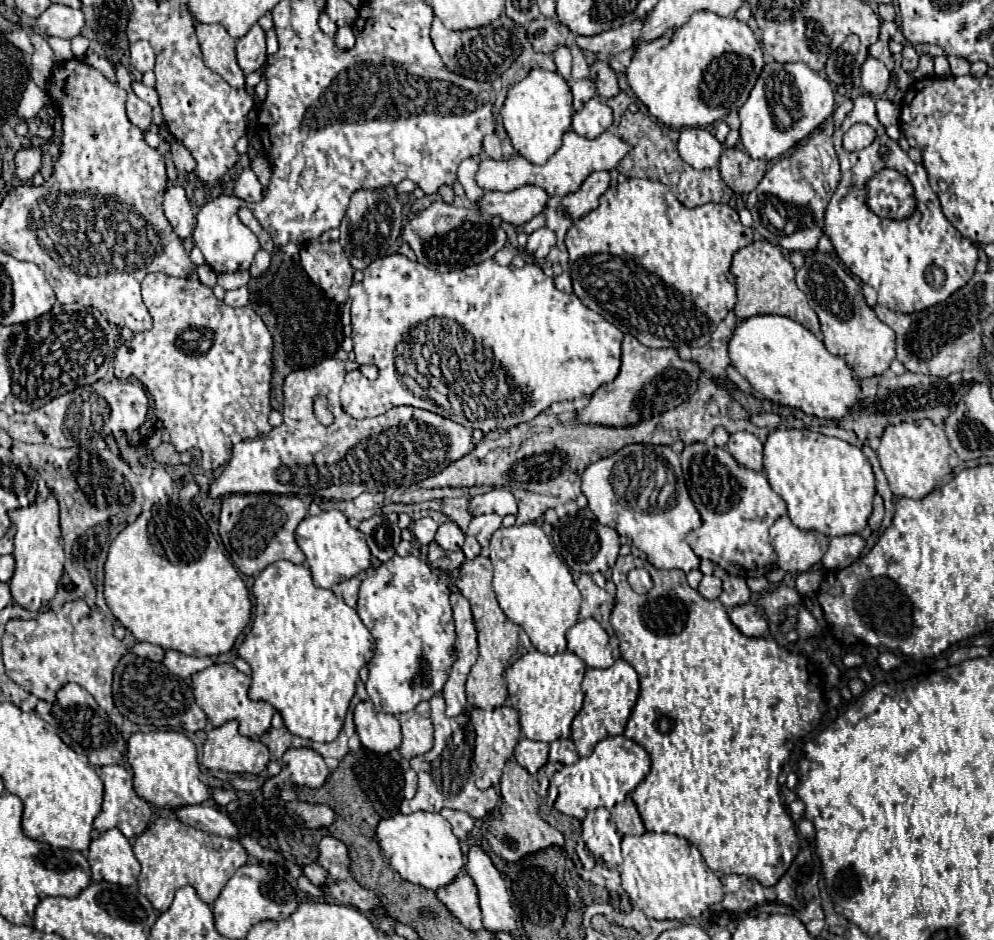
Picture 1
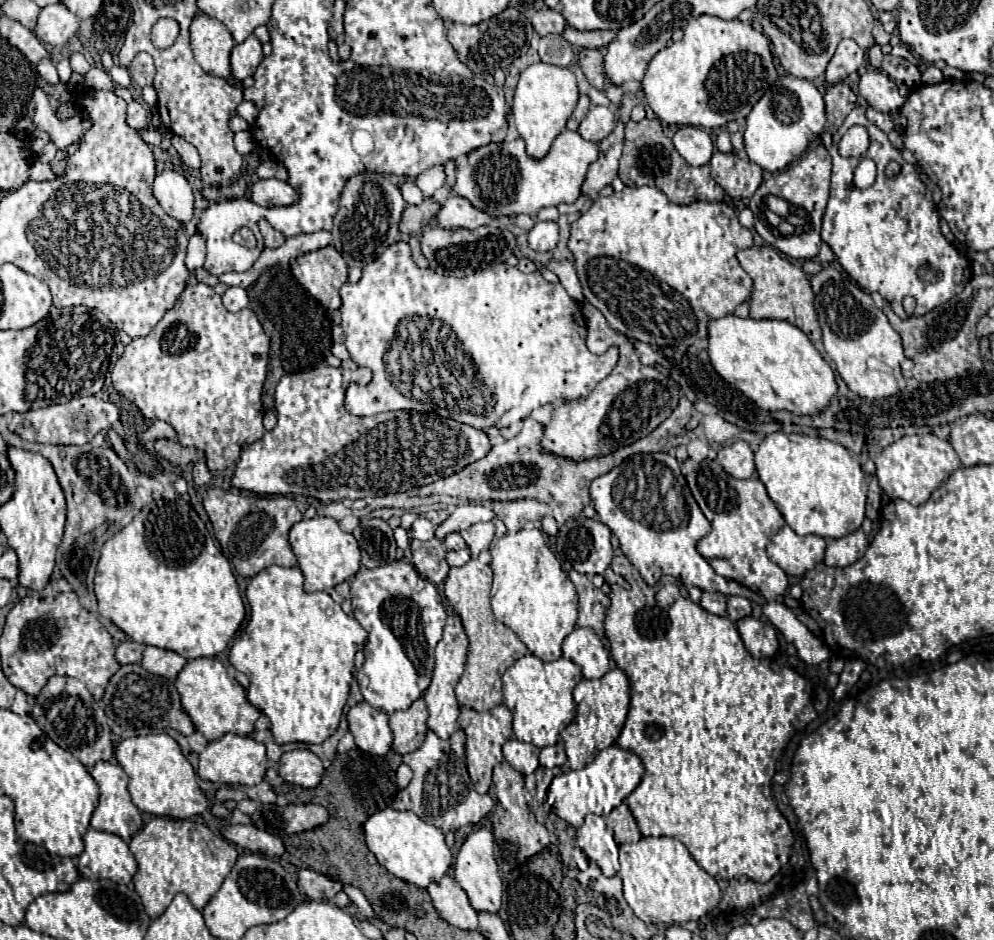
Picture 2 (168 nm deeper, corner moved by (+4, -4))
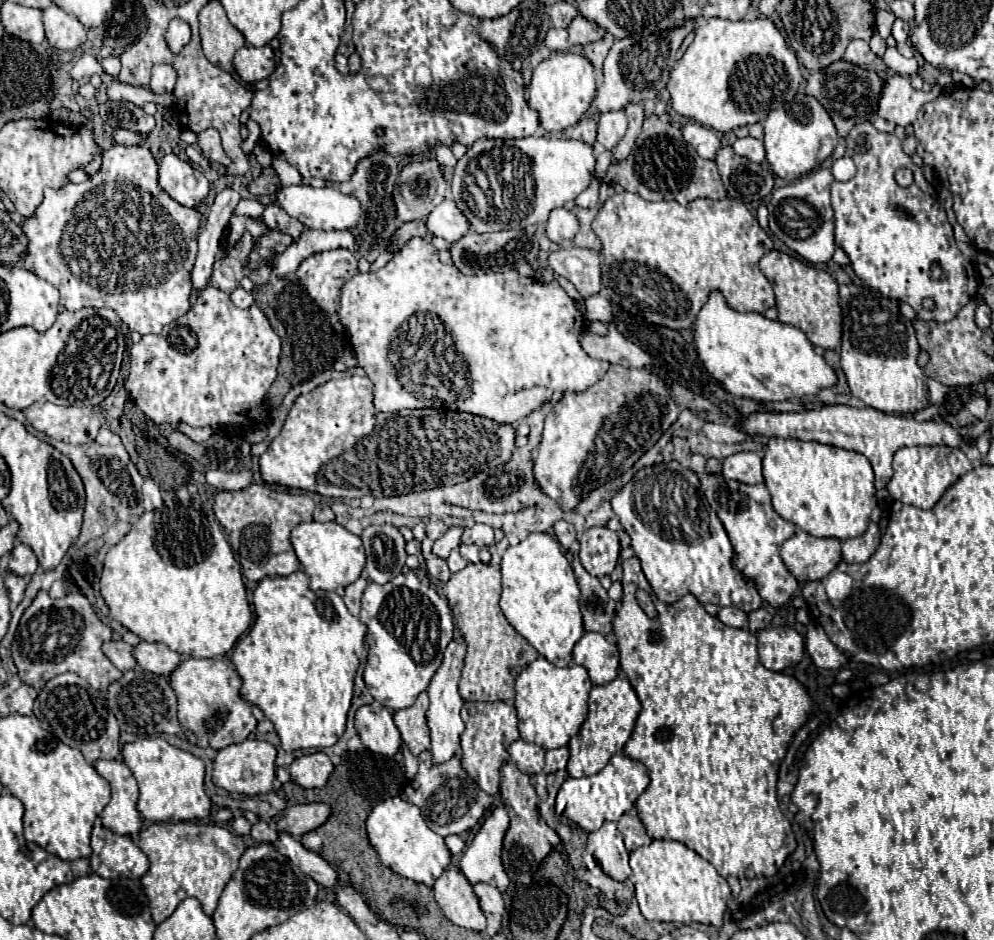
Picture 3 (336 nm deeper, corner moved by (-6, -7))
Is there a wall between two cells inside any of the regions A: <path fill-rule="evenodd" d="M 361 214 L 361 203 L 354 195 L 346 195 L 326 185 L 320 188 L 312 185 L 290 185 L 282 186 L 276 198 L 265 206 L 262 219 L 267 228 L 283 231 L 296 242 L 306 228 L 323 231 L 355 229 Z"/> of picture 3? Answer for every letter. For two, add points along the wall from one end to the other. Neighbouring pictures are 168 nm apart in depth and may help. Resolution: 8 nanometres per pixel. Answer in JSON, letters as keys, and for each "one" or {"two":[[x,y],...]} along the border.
{"A":{"two":[[273,200],[288,214],[294,216],[305,228]]}}

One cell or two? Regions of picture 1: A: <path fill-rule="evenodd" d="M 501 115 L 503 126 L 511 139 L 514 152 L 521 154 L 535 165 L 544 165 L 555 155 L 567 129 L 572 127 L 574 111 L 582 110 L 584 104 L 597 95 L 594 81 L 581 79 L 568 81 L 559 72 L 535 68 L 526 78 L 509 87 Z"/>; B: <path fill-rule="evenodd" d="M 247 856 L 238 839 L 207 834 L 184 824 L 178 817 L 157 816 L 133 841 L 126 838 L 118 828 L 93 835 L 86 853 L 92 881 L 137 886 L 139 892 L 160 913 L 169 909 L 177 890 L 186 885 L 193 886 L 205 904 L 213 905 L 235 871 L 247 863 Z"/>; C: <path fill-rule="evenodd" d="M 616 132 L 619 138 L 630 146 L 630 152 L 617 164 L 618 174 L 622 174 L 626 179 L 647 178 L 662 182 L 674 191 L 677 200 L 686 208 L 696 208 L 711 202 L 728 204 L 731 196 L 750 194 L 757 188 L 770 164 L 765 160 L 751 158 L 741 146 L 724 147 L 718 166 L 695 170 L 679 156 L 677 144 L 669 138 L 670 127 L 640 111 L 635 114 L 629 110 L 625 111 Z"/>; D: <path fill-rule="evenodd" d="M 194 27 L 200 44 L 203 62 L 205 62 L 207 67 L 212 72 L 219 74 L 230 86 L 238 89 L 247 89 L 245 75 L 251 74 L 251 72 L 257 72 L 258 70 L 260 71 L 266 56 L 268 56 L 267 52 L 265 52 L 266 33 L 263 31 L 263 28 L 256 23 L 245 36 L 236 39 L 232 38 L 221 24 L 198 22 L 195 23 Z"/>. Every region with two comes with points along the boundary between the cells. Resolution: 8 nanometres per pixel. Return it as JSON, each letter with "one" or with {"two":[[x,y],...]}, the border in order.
{"A":{"two":[[570,81],[569,86],[572,93],[572,107],[574,110]]},"B":{"two":[[132,841],[132,852],[140,866],[137,885]]},"C":{"two":[[718,166],[720,178],[735,194]]},"D":{"two":[[238,39],[235,44],[235,58],[244,75]]}}

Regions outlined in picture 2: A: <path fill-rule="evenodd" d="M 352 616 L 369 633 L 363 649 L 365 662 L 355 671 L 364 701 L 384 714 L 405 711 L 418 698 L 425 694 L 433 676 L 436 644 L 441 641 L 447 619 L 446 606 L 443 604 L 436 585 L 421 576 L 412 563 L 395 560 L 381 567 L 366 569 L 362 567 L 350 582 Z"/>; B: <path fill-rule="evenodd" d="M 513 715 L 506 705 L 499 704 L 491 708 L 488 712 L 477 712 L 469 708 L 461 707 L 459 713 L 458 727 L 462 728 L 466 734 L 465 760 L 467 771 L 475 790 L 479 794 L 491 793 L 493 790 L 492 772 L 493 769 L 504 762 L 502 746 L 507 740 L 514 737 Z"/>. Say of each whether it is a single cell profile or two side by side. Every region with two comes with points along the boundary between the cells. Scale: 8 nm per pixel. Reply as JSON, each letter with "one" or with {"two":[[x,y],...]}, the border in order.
{"A":"one","B":"one"}

